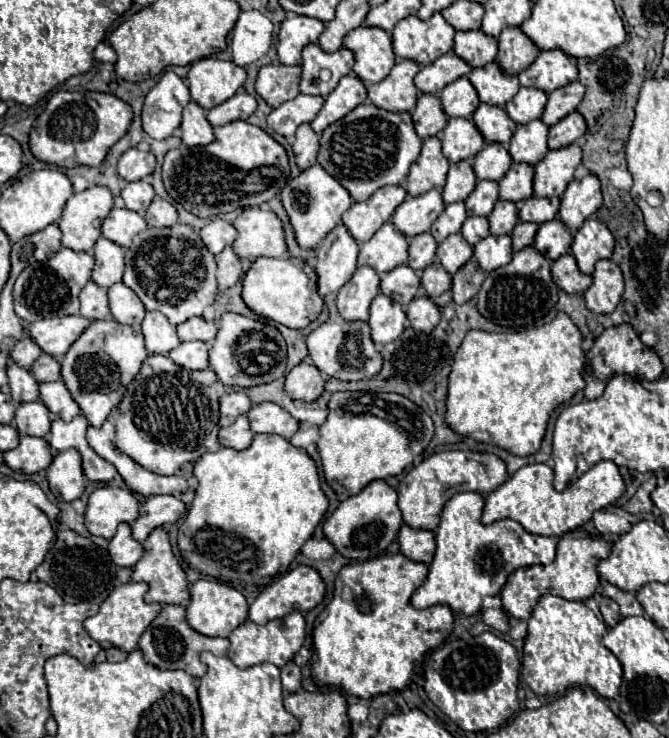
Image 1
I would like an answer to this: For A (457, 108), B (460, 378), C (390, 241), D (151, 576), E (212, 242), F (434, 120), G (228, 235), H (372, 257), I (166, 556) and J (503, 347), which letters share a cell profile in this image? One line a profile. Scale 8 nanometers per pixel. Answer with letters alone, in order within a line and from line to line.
A
B J
C H
D I
E G
F

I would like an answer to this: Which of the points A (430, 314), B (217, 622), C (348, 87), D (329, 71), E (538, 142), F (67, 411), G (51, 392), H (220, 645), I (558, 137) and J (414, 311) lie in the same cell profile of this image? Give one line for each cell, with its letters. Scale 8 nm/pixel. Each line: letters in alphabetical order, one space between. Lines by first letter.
A J
B
C
D
E
F G
H
I

